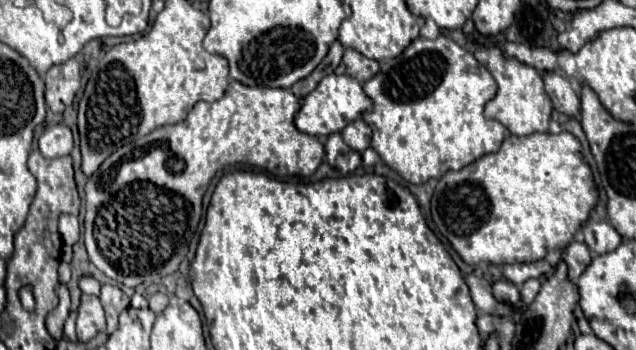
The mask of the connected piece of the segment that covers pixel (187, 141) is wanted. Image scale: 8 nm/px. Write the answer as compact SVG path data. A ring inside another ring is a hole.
M232 82L220 100L196 102L186 120L156 128L148 136L112 152L84 186L84 244L92 264L108 278L128 288L150 284L158 278L174 274L186 258L192 236L200 224L202 198L208 184L216 172L226 166L250 164L272 176L312 176L324 158L324 144L316 136L296 130L294 116L298 110L300 100L290 90L250 88L240 82Z

